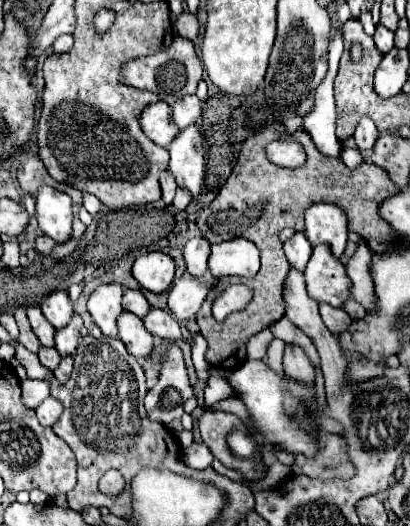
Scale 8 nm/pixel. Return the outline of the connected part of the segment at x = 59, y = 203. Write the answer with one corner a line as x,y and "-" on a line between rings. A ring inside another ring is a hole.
43,186
37,194
37,222
43,234
53,238
55,242
63,244
73,234
73,212
71,212
71,198
59,190

